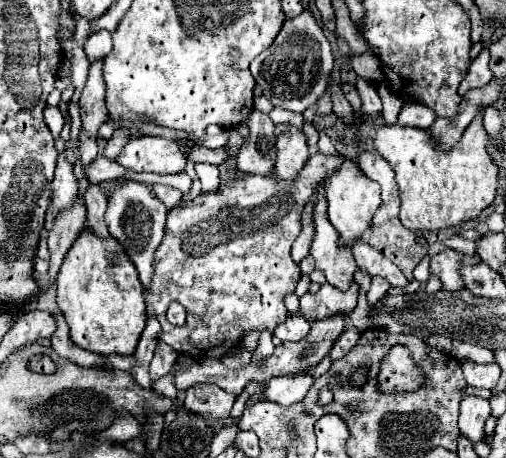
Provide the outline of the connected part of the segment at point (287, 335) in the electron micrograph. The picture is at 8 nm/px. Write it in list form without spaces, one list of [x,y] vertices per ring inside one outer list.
[[[297,314],[287,316],[287,320],[275,328],[275,336],[279,340],[297,342],[297,340],[305,338],[307,334],[309,334],[309,322],[303,316],[297,316]]]

